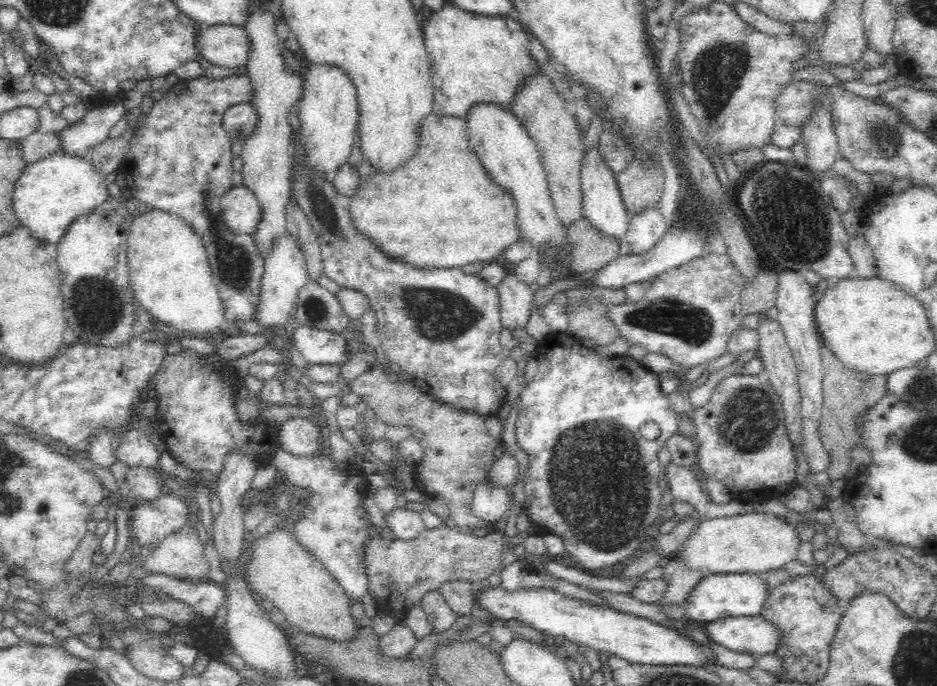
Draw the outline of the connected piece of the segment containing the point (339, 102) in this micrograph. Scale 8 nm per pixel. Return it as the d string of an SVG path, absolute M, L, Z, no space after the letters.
M310 64L303 81L304 98L297 104L302 121L302 141L310 163L333 180L336 169L348 160L359 122L357 90L348 72L335 64Z

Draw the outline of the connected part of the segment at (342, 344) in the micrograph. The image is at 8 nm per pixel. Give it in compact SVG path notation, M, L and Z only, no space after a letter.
M298 326L291 340L309 364L336 364L340 367L350 360L345 333Z

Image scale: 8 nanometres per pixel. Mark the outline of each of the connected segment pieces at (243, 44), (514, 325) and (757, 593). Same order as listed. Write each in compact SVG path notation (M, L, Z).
M233 24L210 26L200 32L198 51L211 65L234 69L246 66L252 41L248 29Z
M511 269L495 287L498 295L498 308L501 317L501 325L510 329L524 329L530 312L533 310L535 287L520 283Z
M733 572L705 576L694 586L683 605L686 623L714 622L728 617L760 615L769 595L766 577L761 573Z

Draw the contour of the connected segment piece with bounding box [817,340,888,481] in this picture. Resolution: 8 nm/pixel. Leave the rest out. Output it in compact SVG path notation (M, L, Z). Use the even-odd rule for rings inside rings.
M821 340L820 345L822 346L820 352L823 366L823 403L817 429L824 448L832 453L832 462L828 464L826 471L830 480L834 481L845 478L844 475L851 461L850 449L859 444L857 426L855 426L857 414L864 409L872 408L872 405L888 391L888 375L870 375L868 380L860 380L858 372L846 367Z

